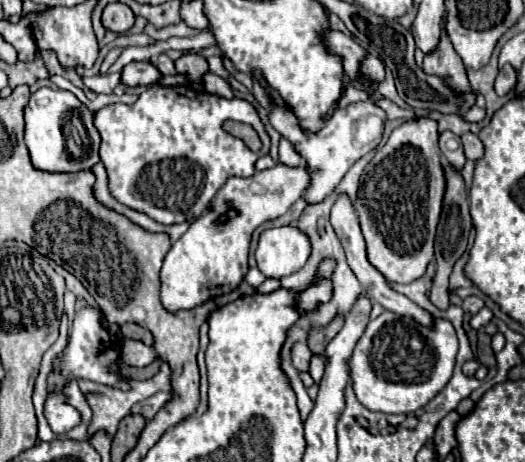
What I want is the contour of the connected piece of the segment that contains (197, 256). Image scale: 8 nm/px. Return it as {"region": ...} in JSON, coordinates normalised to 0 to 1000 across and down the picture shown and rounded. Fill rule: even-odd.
{"region":[[[533,353],[518,366],[484,374],[472,387],[438,383],[404,431],[396,457],[362,483],[358,500],[335,526],[328,526],[320,552],[312,556],[305,587],[309,660],[324,677],[339,677],[446,630],[472,591],[472,535],[484,496],[507,478],[537,470],[556,439],[579,422],[587,396],[590,379],[579,357],[549,361]],[[434,435],[453,452],[453,465],[434,483],[415,483],[415,470],[430,461]]]}

